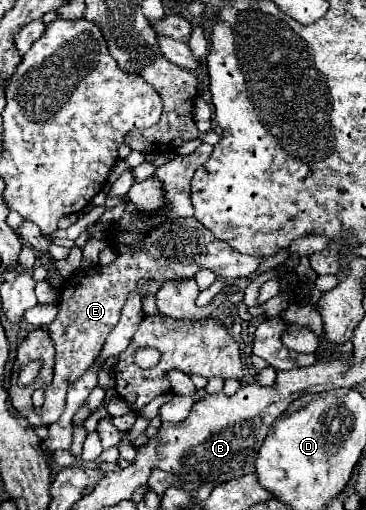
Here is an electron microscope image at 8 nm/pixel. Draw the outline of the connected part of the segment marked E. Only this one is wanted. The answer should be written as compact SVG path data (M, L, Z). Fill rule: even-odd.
M195 217L169 221L153 229L141 243L141 251L131 251L123 245L115 245L113 237L109 237L107 243L117 249L117 259L111 265L97 265L73 273L61 287L57 319L47 327L55 343L55 377L45 389L45 401L41 405L41 419L47 425L55 423L61 417L69 385L75 383L99 357L105 337L119 321L127 293L135 289L135 283L139 279L153 279L153 285L149 285L149 289L145 291L157 293L165 277L193 277L197 269L205 267L211 269L217 277L239 279L253 275L263 263L261 257L239 253L229 243L215 239L213 233L209 233L209 229L205 229Z

